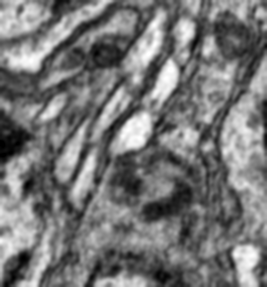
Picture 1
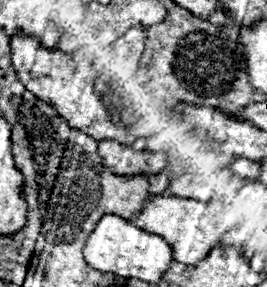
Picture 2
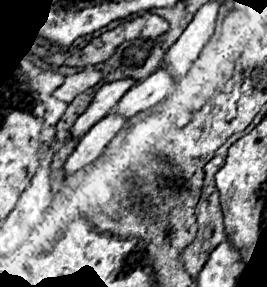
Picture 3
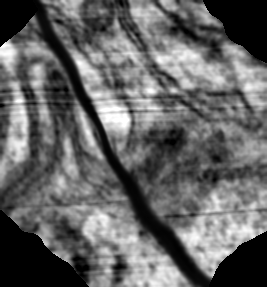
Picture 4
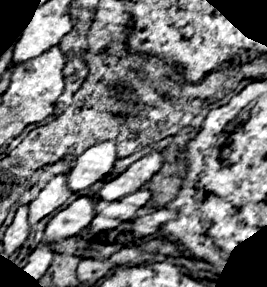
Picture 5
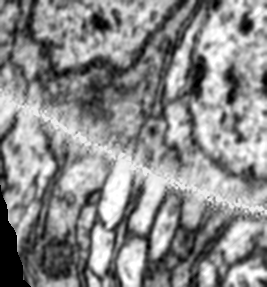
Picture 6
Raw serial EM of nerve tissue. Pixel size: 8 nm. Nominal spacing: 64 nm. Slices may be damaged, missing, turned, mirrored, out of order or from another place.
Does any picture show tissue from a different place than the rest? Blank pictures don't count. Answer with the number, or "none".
2

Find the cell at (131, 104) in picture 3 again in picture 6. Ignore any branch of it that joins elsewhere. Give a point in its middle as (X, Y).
(132, 258)

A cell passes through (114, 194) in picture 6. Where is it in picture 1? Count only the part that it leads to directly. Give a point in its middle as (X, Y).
(131, 135)

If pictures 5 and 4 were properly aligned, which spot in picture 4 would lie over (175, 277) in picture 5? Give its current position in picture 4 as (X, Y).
(13, 158)

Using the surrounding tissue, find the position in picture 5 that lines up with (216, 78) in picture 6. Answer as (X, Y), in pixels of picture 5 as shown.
(243, 145)

